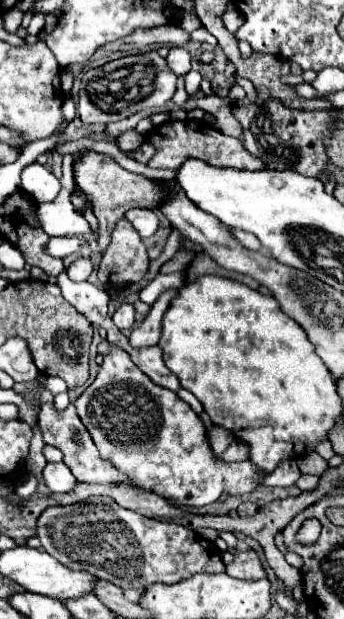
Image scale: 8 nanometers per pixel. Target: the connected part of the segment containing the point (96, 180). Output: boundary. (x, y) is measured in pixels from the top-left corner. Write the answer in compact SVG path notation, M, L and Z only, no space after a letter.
M93 149L75 155L73 173L75 173L75 183L93 201L93 213L95 213L95 217L99 221L99 247L101 247L101 253L111 243L111 233L113 233L115 225L119 223L119 219L123 219L125 211L133 209L133 207L153 209L153 207L159 205L159 199L163 197L159 181L153 181L153 179L147 179L143 175L131 173L131 171L123 169L113 157L97 153Z

